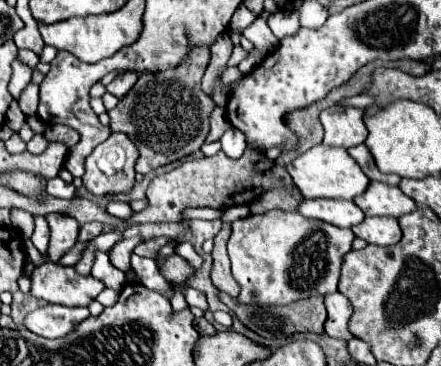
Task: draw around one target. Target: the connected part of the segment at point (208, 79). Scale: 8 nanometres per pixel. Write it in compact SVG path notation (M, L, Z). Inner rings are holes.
M223 33L223 35L211 45L211 63L209 63L209 67L207 67L205 75L203 75L203 89L205 89L207 93L211 93L211 87L213 87L213 83L215 83L215 77L217 77L219 71L223 71L225 63L227 63L229 57L231 57L231 51L233 51L233 43L231 43L231 39L229 39L227 33Z

